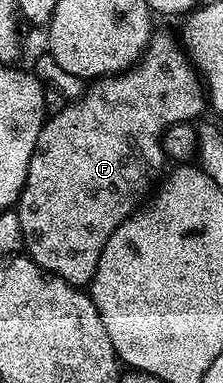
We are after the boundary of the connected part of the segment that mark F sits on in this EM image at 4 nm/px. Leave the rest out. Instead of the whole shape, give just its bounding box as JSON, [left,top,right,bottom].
[16,33,207,288]

